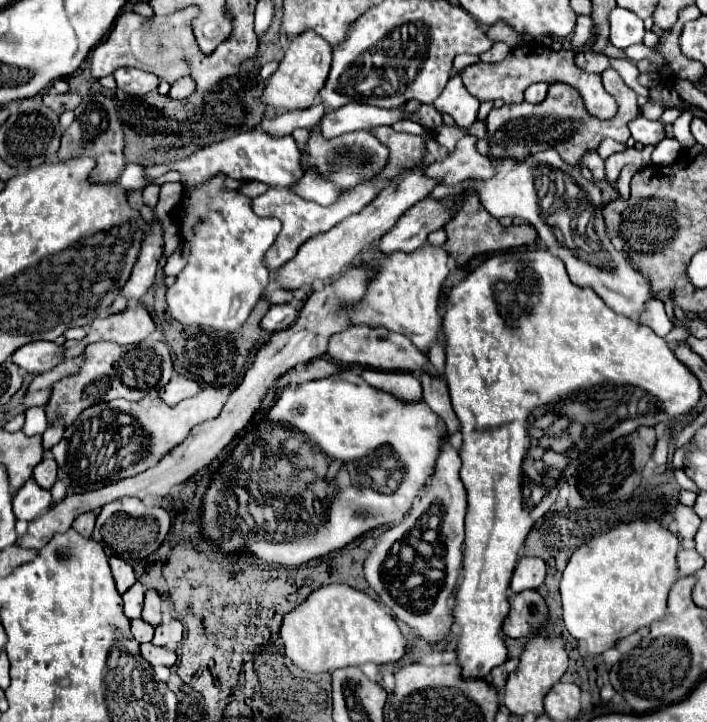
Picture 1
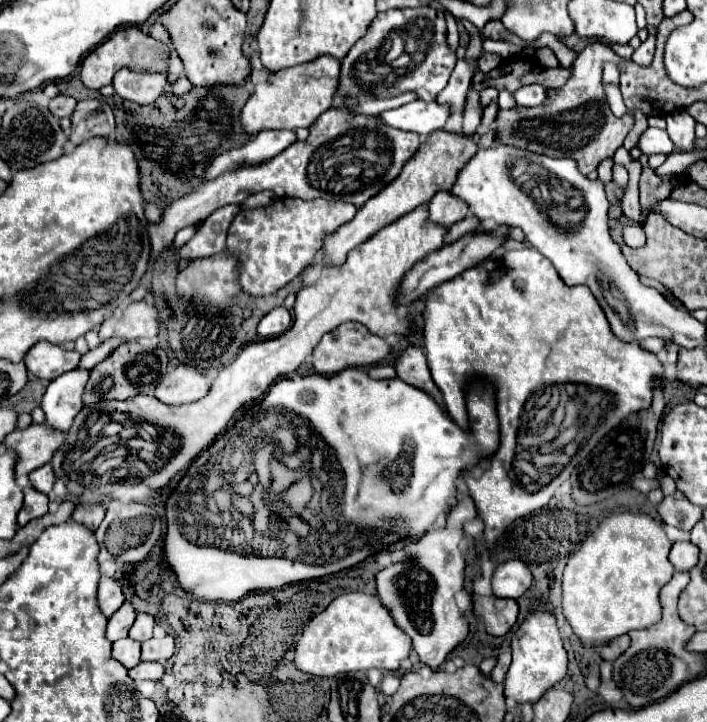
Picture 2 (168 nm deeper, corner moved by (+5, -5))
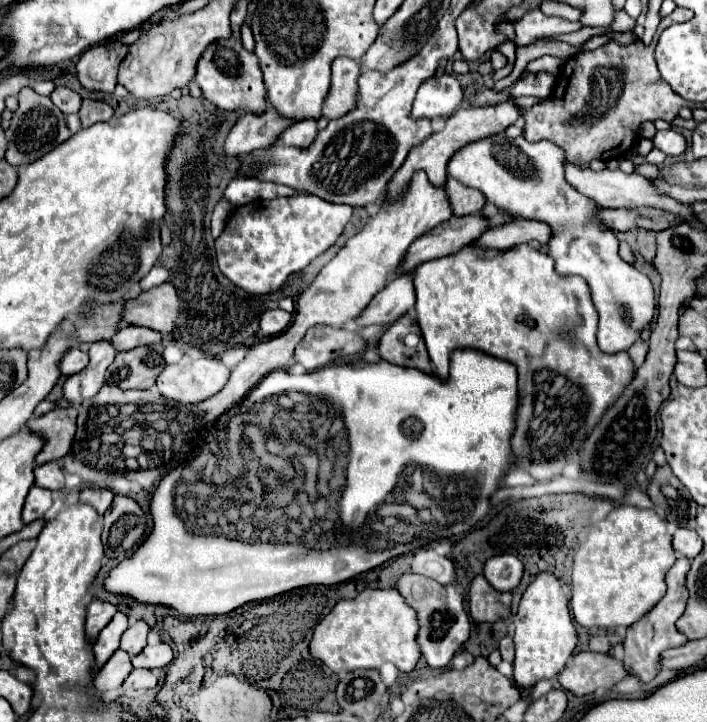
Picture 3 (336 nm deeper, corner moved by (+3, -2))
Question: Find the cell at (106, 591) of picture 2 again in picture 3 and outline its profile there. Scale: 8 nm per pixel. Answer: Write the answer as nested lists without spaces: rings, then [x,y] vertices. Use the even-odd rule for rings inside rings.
[[[93,600],[87,608],[87,620],[85,620],[85,636],[89,644],[95,644],[101,628],[107,626],[107,622],[111,622],[113,614],[117,612],[117,606],[107,604],[103,600]]]

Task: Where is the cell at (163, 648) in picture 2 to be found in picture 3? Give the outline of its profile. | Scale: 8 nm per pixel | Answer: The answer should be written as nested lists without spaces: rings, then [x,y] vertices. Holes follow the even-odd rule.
[[[161,642],[157,646],[145,646],[139,656],[131,658],[133,668],[163,668],[173,660],[173,650],[169,644]]]

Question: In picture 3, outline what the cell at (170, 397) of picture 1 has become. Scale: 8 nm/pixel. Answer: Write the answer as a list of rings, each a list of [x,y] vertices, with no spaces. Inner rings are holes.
[[[183,356],[177,364],[165,366],[165,370],[157,376],[157,388],[165,398],[171,398],[175,402],[199,404],[199,402],[215,396],[227,384],[229,374],[231,374],[231,370],[215,358],[197,358],[197,360],[193,360],[189,356]]]

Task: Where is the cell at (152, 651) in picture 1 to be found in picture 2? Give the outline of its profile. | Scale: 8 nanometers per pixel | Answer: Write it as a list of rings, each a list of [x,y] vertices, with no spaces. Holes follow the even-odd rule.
[[[141,661],[133,669],[129,669],[129,675],[135,681],[139,681],[139,679],[153,679],[153,681],[157,681],[157,679],[163,677],[163,673],[165,673],[165,667],[161,663],[145,663],[145,661]]]

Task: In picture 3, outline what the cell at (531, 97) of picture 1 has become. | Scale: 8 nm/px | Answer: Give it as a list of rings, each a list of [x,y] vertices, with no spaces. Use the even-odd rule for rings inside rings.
[[[533,72],[527,74],[525,78],[517,80],[511,90],[509,98],[519,98],[519,96],[539,96],[539,98],[549,98],[555,86],[555,76],[549,72]]]

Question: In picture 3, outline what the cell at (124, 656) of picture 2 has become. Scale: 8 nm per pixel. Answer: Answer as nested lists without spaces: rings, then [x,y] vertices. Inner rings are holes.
[[[117,650],[111,656],[111,660],[101,668],[101,672],[95,676],[93,690],[97,690],[99,694],[117,690],[125,682],[125,678],[131,674],[131,670],[133,670],[131,656],[127,656],[123,650]]]

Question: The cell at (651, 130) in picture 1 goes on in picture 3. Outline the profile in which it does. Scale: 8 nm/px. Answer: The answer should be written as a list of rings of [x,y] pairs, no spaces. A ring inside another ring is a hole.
[[[673,128],[657,132],[653,138],[653,144],[655,144],[655,148],[663,150],[667,156],[681,156],[687,148],[687,140]]]

